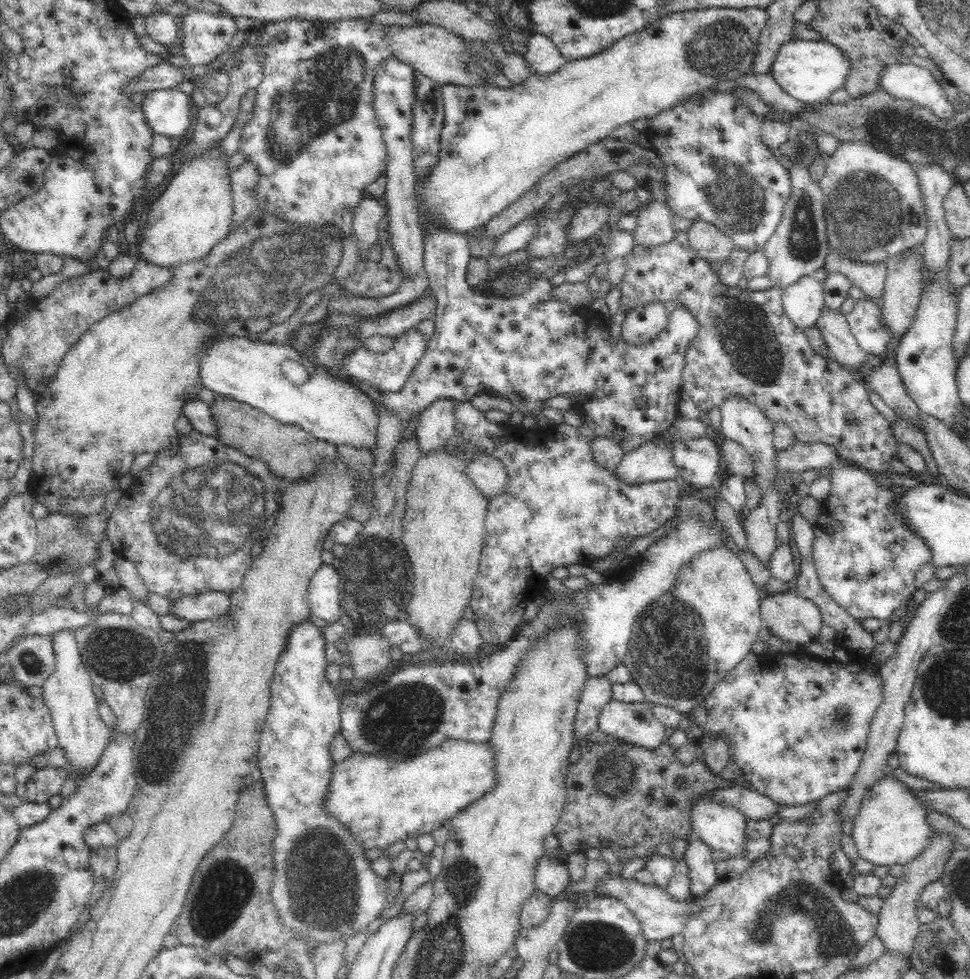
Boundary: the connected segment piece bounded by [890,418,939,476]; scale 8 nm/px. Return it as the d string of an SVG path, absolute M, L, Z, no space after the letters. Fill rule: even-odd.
M900 418L890 422L890 428L892 428L896 441L910 445L923 456L925 463L928 465L928 471L934 476L939 475L936 461L932 458L932 452L924 433L918 430L910 421Z

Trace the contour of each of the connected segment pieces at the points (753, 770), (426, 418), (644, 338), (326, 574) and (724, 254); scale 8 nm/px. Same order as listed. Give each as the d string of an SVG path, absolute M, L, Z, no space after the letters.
M804 649L798 652L768 652L760 656L751 652L747 654L746 659L737 664L736 668L728 672L724 680L721 680L714 687L714 690L687 717L692 726L697 726L701 729L702 735L720 737L720 739L726 741L729 758L742 770L741 779L747 780L751 784L750 788L760 794L764 794L764 796L768 796L775 803L800 806L801 804L819 801L820 798L827 794L847 789L850 786L859 771L860 763L867 747L872 719L883 700L883 680L878 670L866 671L861 669L856 673L848 672L845 666L836 662L835 659L817 658L815 655L807 654Z
M440 398L419 415L417 439L420 450L430 452L443 446L456 430L456 399Z
M664 303L645 304L632 309L621 326L621 340L629 346L644 346L663 332L667 326Z
M323 564L313 574L308 587L310 615L326 624L340 621L342 584L336 569Z
M694 221L686 228L688 244L692 250L707 261L725 261L736 248L729 236L719 228L704 221Z

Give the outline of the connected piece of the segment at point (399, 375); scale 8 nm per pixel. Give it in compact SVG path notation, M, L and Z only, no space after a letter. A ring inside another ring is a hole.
M410 329L405 334L395 337L394 346L389 352L373 354L361 347L345 356L339 366L341 366L340 369L344 369L346 374L369 382L372 386L379 388L381 392L400 392L406 386L408 378L412 376L414 368L418 366L426 348L426 336L415 332L415 329Z

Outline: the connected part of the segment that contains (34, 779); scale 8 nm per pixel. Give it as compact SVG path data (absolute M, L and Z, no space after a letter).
M62 767L38 769L25 783L28 801L47 802L51 796L61 792L66 782L66 776L68 776L68 770Z

